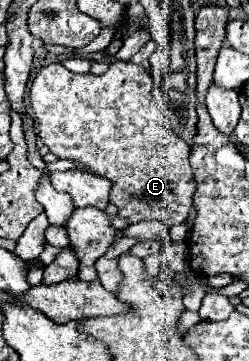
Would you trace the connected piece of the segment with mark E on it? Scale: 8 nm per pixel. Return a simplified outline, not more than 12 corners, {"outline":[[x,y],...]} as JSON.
{"outline":[[116,60],[30,86],[52,154],[112,182],[132,224],[187,220],[190,146]]}

